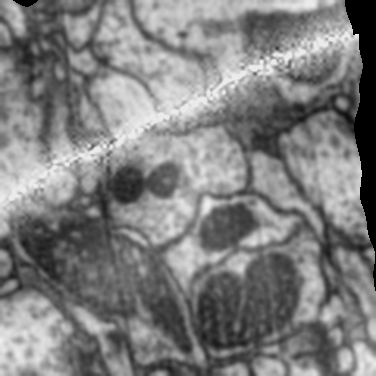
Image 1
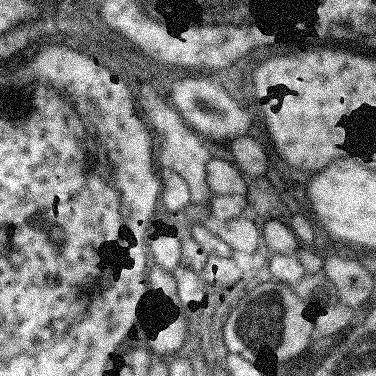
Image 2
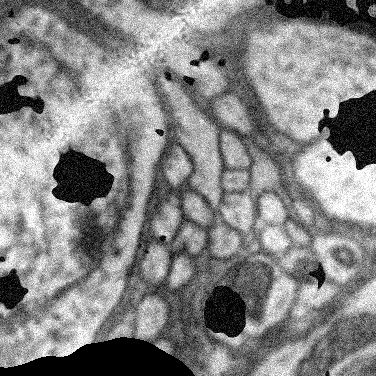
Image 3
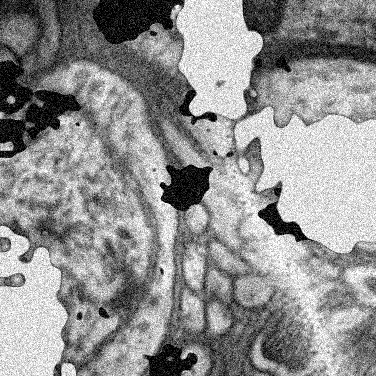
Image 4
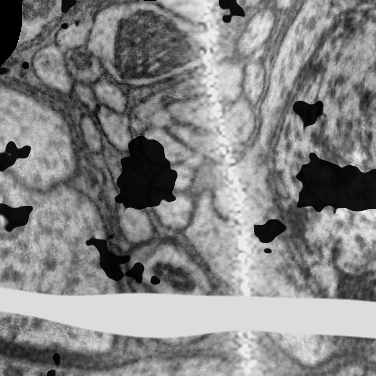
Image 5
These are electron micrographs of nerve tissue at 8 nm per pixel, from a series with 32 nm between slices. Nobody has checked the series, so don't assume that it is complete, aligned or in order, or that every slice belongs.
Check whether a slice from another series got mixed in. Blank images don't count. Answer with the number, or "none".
1

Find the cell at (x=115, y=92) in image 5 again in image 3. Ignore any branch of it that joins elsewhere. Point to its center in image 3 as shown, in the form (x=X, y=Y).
(x=274, y=241)

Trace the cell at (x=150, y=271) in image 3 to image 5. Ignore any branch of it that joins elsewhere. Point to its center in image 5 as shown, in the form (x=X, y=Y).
(x=254, y=78)

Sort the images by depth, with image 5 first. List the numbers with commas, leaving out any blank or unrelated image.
5, 2, 4, 3

